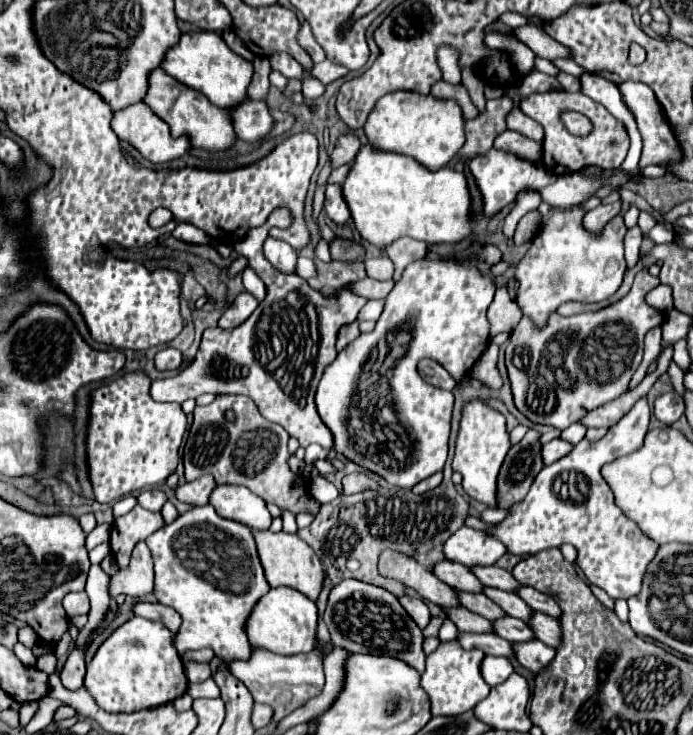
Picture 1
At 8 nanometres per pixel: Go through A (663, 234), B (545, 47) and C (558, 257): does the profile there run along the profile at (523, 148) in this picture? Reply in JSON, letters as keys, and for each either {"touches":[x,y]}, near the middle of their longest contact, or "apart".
{"A":"apart","B":"apart","C":"apart"}

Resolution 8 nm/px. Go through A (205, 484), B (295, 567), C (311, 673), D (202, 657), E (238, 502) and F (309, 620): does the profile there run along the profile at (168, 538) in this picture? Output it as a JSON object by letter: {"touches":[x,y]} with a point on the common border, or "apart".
{"A":{"touches":[199,506]},"B":{"touches":[260,560]},"C":{"touches":[246,658]},"D":{"touches":[199,649]},"E":{"touches":[228,518]},"F":{"touches":[251,613]}}

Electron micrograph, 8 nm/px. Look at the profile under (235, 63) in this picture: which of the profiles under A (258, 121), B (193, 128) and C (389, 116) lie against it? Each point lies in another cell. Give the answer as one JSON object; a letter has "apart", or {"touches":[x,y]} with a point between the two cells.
{"A":{"touches":[239,105]},"B":{"touches":[193,89]},"C":"apart"}

